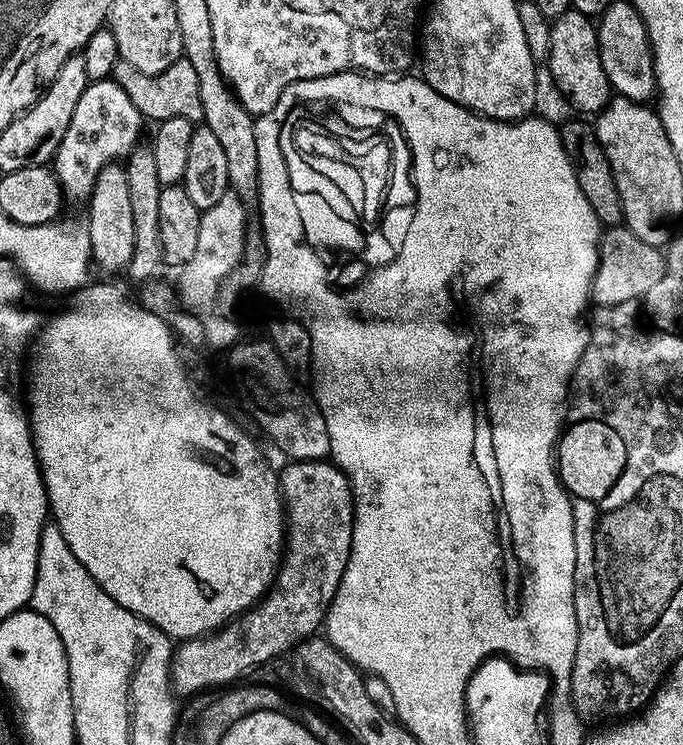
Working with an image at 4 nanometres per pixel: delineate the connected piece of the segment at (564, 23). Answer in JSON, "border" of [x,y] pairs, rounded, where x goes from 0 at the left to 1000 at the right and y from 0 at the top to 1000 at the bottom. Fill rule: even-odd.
{"border":[[[833,15],[823,24],[807,28],[805,72],[799,82],[802,97],[814,118],[845,145],[845,152],[871,153],[890,140],[898,121],[890,114],[887,94],[881,94],[881,78],[876,72],[873,34],[851,16]]]}

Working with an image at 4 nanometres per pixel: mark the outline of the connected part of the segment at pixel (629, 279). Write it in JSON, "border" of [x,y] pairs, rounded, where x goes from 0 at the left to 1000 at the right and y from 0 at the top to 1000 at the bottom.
{"border":[[[896,303],[878,318],[878,340],[873,372],[868,376],[870,395],[884,408],[925,408],[943,403],[965,388],[972,372],[971,337],[934,319],[917,303]]]}

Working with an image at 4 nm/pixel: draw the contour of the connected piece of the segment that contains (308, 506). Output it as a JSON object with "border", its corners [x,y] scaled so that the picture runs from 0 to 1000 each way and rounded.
{"border":[[[485,616],[422,617],[417,628],[408,630],[410,667],[416,671],[416,702],[419,718],[416,738],[397,789],[387,801],[365,816],[356,827],[341,830],[327,843],[290,859],[271,859],[253,874],[249,917],[253,930],[281,934],[297,923],[316,923],[350,914],[362,897],[375,897],[403,881],[426,877],[444,859],[461,855],[470,847],[489,797],[495,797],[495,781],[507,765],[507,754],[515,737],[515,707],[518,706],[518,674],[515,654],[501,630]]]}

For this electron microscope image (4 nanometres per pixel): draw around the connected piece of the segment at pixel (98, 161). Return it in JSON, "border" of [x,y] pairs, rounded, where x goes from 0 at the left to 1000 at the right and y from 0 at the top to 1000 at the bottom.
{"border":[[[161,105],[130,110],[126,121],[120,121],[120,132],[114,132],[108,158],[102,158],[102,169],[97,169],[97,180],[91,180],[91,191],[73,216],[73,224],[94,258],[95,270],[127,270],[148,228],[157,220],[167,220],[177,212],[192,209],[206,192],[205,176],[211,170],[214,162],[205,154],[202,142],[190,137],[184,121],[179,121],[173,110]]]}

